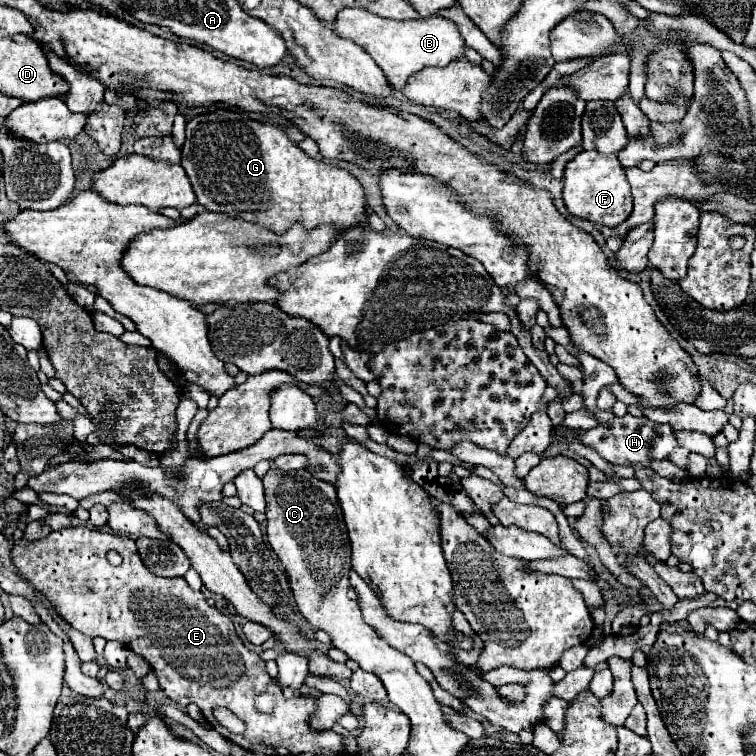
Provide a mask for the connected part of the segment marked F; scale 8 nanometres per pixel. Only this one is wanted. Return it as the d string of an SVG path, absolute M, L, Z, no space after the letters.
M584 150L576 154L564 168L562 198L564 198L564 206L572 216L610 228L622 224L632 212L632 196L626 180L626 170L614 154L606 156L592 150Z

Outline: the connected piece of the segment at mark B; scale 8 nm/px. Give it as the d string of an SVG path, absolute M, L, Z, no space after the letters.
M344 8L338 12L330 28L340 36L358 44L382 68L394 90L402 90L406 78L426 66L448 66L452 60L464 56L464 40L454 22L430 16L420 20L388 20L362 8Z

